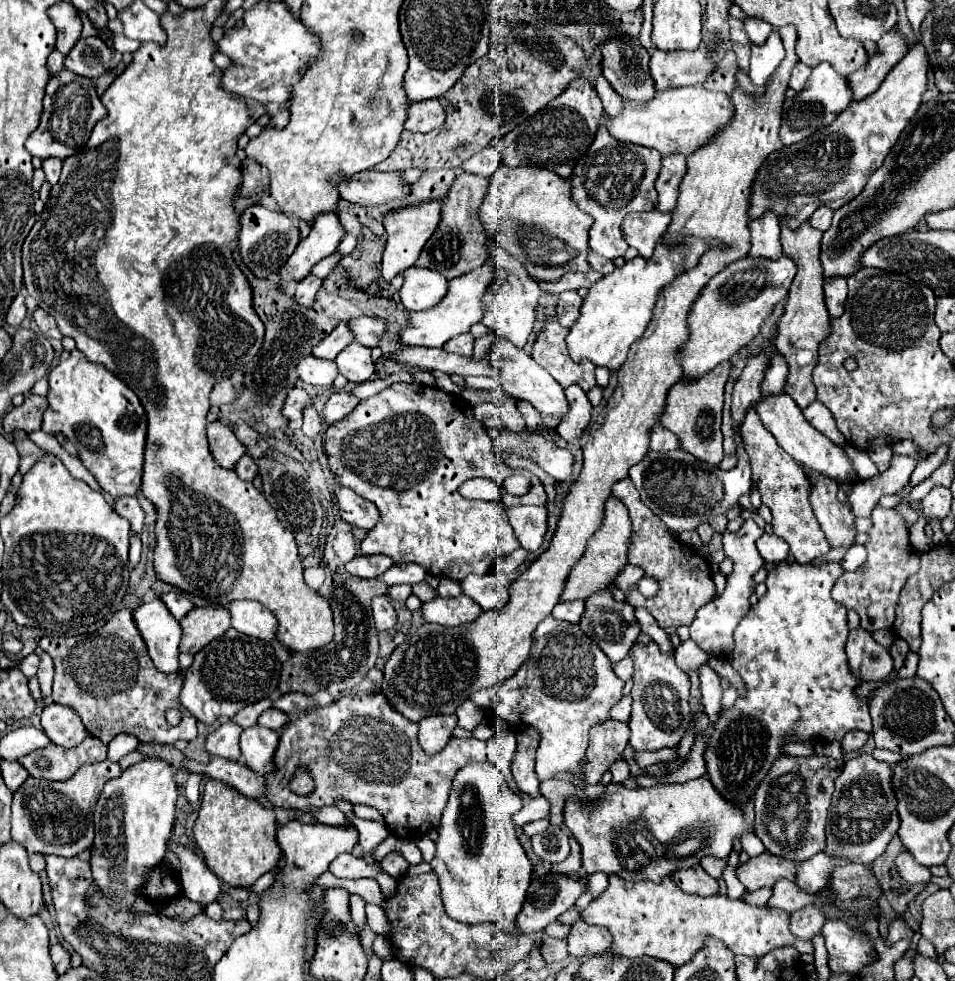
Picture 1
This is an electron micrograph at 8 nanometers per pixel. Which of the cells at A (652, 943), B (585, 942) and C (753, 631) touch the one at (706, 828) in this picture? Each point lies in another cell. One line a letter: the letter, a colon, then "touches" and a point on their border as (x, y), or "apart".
A: touches (638, 880)
B: apart
C: touches (721, 793)

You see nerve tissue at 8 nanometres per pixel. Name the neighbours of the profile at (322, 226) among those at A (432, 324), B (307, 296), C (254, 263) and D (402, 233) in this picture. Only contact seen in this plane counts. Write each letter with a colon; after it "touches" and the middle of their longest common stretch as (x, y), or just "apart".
A: apart
B: touches (303, 277)
C: touches (291, 255)
D: apart

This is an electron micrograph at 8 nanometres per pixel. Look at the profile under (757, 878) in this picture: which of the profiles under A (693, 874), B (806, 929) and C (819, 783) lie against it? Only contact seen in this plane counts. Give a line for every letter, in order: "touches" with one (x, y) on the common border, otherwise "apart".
A: apart
B: apart
C: touches (781, 857)

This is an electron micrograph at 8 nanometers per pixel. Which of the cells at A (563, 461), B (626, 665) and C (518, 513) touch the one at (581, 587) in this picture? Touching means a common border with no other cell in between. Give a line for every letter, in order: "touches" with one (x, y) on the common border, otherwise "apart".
A: apart
B: apart
C: apart

